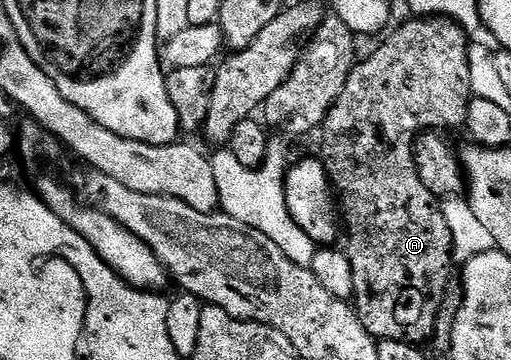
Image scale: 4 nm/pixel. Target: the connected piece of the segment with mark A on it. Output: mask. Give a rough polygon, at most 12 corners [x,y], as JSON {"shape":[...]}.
{"shape":[[414,16],[321,124],[352,305],[435,337],[452,232],[414,140],[465,127],[471,43]]}

